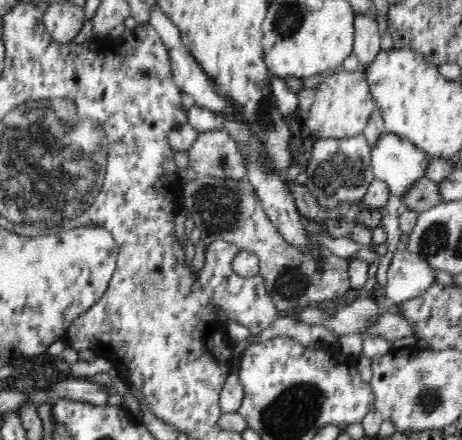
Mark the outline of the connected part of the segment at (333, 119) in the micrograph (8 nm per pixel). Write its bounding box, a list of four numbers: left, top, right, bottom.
[304,67,376,139]

